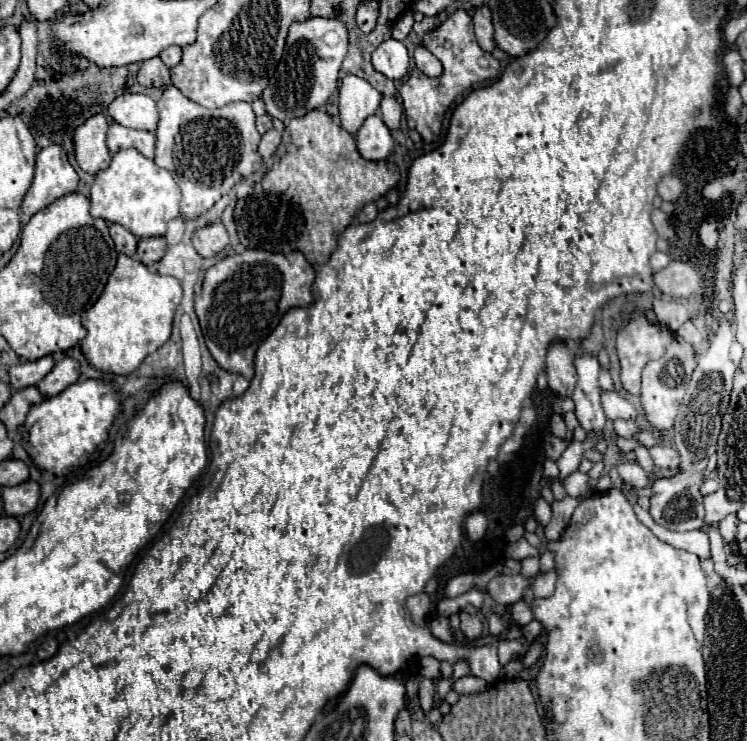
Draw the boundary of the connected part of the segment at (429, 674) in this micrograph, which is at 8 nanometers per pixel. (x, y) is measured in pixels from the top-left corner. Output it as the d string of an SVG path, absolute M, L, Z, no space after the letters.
M433 656L421 658L421 674L429 680L437 680L439 678L439 662Z

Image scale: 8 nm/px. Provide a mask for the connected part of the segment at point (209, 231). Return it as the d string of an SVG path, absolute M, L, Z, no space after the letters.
M213 222L213 224L207 224L199 230L195 230L191 236L191 242L193 242L195 250L199 252L199 256L209 258L209 256L219 254L229 244L229 236L221 222Z

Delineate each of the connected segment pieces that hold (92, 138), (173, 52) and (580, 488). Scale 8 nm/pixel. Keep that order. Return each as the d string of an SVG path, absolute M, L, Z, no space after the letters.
M93 114L85 124L81 124L73 134L75 158L83 172L97 174L105 170L111 162L111 152L105 144L105 134L109 130L107 118L103 114Z
M177 46L165 48L165 52L161 52L159 58L161 58L167 66L175 66L175 64L181 60L181 48L177 48Z
M573 472L563 480L563 488L565 488L565 492L569 496L581 496L581 494L585 494L589 490L587 480L589 480L589 476L585 476L581 472Z

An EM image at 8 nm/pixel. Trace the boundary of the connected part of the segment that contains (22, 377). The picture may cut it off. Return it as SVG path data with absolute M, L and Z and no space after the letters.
M43 356L33 362L17 364L9 370L9 384L13 386L13 390L21 390L25 386L35 386L53 368L53 364L55 364L53 356Z

